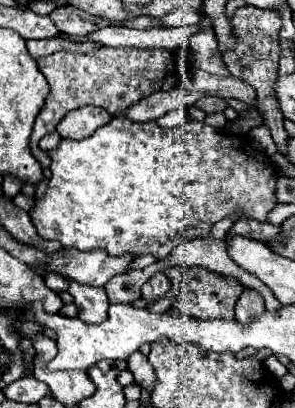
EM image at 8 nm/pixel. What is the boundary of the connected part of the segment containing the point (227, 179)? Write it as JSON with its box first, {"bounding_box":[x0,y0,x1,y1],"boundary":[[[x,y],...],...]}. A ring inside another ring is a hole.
{"bounding_box":[31,119,279,261],"boundary":[[[113,119],[109,125],[97,129],[91,137],[87,139],[81,139],[81,141],[75,141],[75,139],[61,139],[59,143],[59,149],[55,151],[49,151],[51,155],[51,179],[49,179],[49,189],[47,193],[35,201],[35,209],[31,211],[31,217],[33,217],[33,225],[37,227],[37,233],[43,237],[43,239],[57,239],[63,247],[75,247],[79,251],[91,251],[91,249],[103,249],[107,251],[109,255],[143,255],[143,253],[149,253],[149,255],[155,255],[159,261],[163,261],[175,247],[179,247],[185,239],[197,239],[197,237],[209,237],[211,235],[211,229],[217,221],[225,219],[225,217],[231,217],[231,215],[239,215],[239,217],[253,217],[255,221],[267,221],[267,215],[269,211],[279,203],[277,197],[275,197],[275,187],[277,187],[277,171],[273,169],[271,161],[255,151],[249,141],[245,141],[243,137],[237,137],[237,135],[231,135],[231,133],[225,133],[225,131],[219,131],[215,127],[209,127],[207,123],[199,123],[199,121],[187,121],[185,125],[181,127],[175,127],[175,129],[161,129],[155,121],[147,121],[147,123],[131,123],[131,121],[125,121],[125,119]]]}

